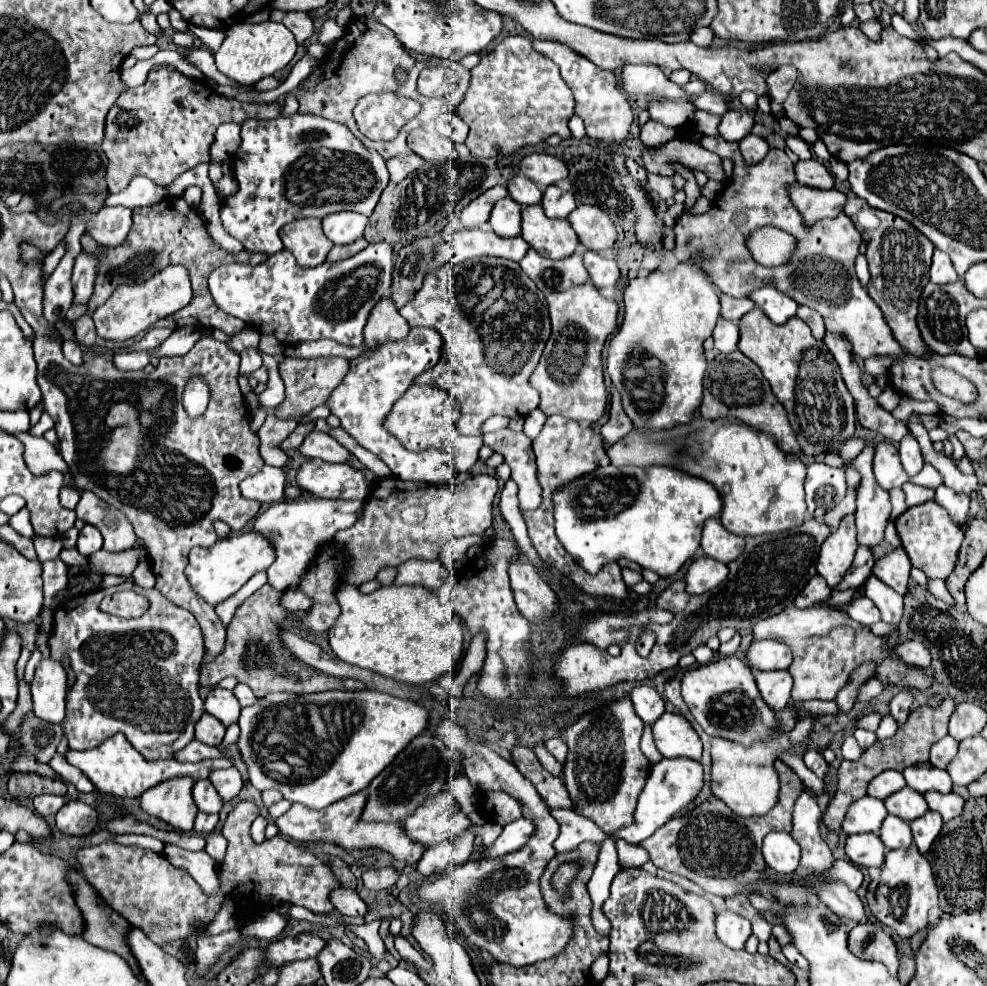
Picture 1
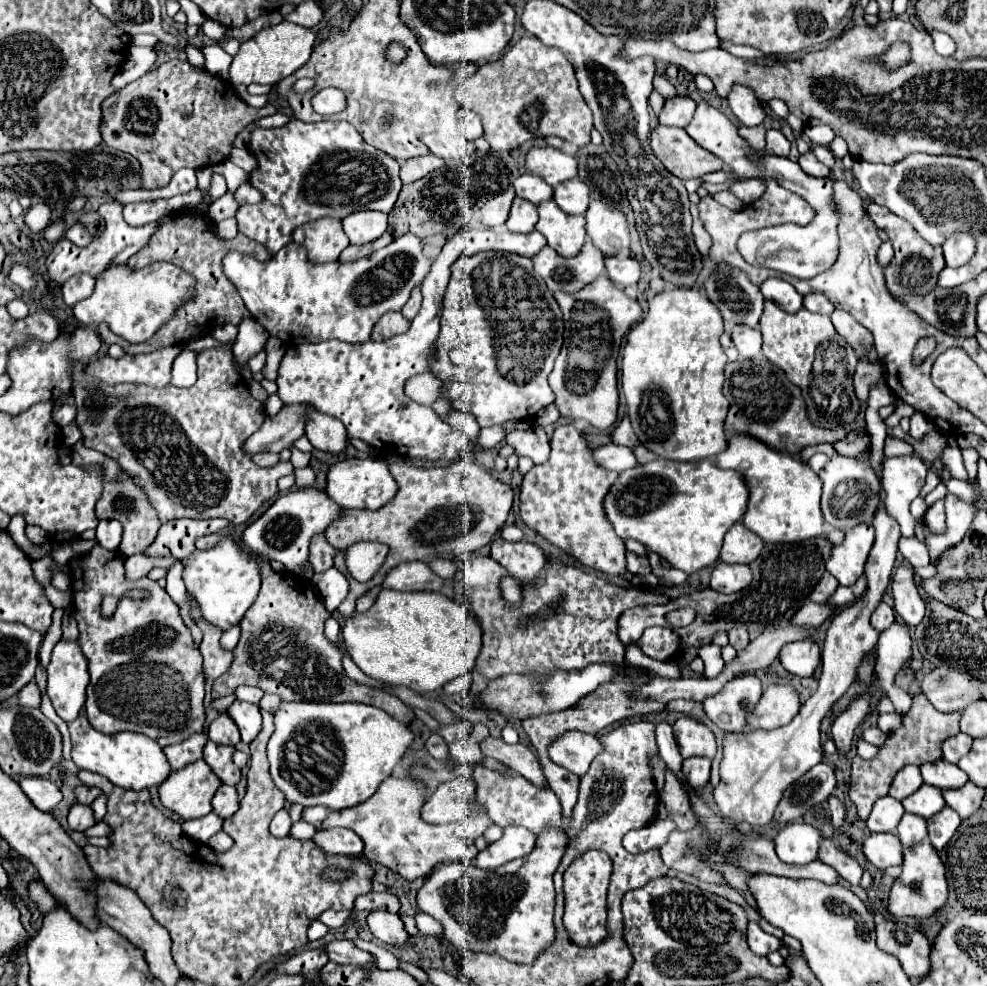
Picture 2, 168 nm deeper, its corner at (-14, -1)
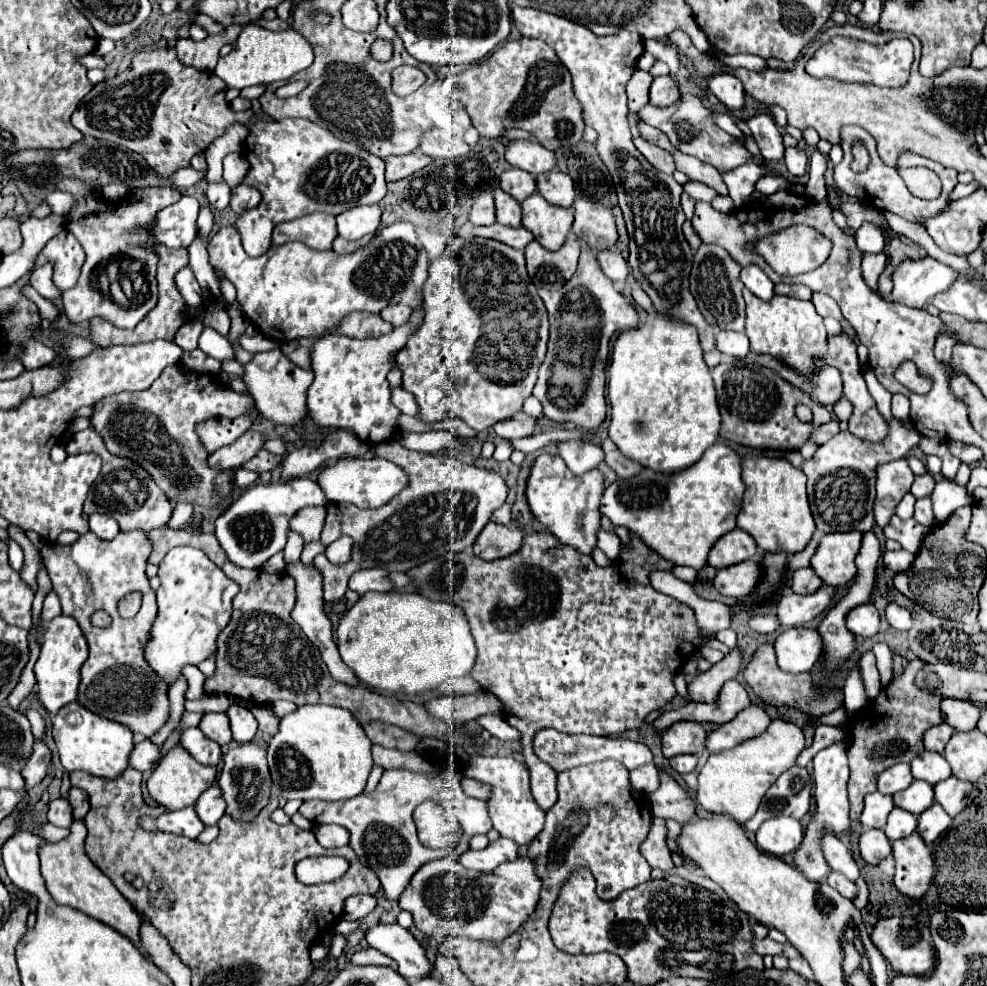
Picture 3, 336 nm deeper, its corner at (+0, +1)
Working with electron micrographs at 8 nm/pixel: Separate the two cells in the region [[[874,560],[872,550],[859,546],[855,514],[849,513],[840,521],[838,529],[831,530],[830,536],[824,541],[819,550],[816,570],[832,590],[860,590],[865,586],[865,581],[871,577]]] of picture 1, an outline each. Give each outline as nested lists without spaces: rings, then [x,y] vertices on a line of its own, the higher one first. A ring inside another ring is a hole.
[[[849,513],[840,521],[838,529],[831,530],[830,536],[819,550],[816,562],[817,574],[826,580],[832,590],[846,576],[858,547],[855,514]]]
[[[859,546],[852,566],[847,569],[846,576],[835,587],[835,590],[862,589],[865,586],[865,581],[871,577],[874,560],[872,550]]]

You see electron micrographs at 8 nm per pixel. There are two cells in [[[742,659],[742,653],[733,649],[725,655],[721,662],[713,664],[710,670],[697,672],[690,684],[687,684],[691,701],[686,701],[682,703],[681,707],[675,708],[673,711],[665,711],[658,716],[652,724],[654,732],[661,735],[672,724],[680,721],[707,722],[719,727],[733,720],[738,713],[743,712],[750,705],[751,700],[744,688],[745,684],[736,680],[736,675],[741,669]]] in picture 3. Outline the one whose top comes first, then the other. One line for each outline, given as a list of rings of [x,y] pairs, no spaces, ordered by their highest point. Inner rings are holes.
[[[733,649],[721,662],[713,664],[710,670],[697,672],[690,684],[687,684],[691,701],[700,703],[716,701],[725,682],[736,679],[742,659],[742,653]]]
[[[736,679],[725,682],[716,701],[700,703],[686,701],[673,711],[665,711],[653,721],[654,732],[661,735],[672,724],[680,721],[707,722],[719,727],[730,722],[740,712],[743,712],[751,700],[745,690],[745,684]]]

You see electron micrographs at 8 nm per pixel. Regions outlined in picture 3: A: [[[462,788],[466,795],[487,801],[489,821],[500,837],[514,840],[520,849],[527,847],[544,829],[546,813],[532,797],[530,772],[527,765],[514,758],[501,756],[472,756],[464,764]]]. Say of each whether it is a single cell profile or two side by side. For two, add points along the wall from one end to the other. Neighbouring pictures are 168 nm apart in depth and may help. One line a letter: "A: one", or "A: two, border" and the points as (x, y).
A: two, border (466, 778), (478, 779), (490, 787), (487, 801)

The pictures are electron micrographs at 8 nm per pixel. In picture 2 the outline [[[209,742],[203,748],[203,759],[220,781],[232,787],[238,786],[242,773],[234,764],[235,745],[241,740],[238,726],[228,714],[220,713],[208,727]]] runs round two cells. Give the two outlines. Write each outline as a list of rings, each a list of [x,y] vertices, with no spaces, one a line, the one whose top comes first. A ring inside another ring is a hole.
[[[220,713],[220,716],[210,723],[207,735],[209,741],[222,745],[236,745],[241,740],[238,726],[236,726],[234,720],[225,713]]]
[[[212,741],[205,743],[203,748],[203,759],[210,769],[220,778],[220,781],[232,787],[238,786],[242,778],[241,769],[233,761],[235,751],[235,745],[216,744]]]

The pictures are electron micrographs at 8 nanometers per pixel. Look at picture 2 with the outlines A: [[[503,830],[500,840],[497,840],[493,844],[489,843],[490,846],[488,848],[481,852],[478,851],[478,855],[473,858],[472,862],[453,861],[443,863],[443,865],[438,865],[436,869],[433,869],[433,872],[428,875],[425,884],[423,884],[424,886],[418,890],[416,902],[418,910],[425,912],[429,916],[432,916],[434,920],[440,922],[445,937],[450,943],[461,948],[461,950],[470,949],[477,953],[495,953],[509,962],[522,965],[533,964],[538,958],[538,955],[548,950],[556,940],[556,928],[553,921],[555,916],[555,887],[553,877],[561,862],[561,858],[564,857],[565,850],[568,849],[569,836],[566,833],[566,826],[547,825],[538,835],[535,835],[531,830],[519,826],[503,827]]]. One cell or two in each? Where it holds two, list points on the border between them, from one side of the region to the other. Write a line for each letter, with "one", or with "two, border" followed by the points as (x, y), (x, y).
A: two, border (537, 835), (534, 845), (527, 854), (516, 857), (492, 869), (484, 869), (471, 862)

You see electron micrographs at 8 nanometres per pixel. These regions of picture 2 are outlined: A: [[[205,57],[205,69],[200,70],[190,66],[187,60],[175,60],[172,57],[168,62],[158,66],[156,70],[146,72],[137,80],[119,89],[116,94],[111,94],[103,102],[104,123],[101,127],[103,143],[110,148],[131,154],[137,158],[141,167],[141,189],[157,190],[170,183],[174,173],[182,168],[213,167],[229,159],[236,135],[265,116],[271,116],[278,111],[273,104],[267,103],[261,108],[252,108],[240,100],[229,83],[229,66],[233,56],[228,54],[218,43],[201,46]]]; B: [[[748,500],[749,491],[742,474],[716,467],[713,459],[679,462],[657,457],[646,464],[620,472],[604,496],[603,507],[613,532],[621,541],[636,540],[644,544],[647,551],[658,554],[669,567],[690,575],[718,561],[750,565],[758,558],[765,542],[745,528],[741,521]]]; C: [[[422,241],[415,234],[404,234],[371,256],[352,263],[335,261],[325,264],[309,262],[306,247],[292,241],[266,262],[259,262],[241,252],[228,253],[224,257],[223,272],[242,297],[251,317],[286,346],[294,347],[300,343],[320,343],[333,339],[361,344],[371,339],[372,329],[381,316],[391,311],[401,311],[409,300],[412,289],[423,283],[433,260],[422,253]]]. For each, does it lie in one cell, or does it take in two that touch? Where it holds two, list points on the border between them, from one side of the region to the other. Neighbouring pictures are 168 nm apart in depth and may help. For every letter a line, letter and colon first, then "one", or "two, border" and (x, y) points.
A: two, border (204, 69), (212, 75), (223, 78), (227, 82)
B: two, border (740, 521), (736, 521), (723, 535), (718, 554), (719, 560)
C: one

